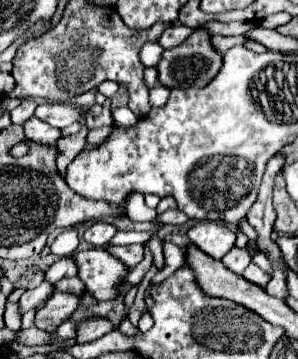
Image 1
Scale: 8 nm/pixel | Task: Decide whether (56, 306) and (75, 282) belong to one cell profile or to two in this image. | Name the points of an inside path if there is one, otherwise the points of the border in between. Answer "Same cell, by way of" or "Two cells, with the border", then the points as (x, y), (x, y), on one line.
Two cells, with the border (57, 291), (66, 294), (75, 294), (78, 295), (78, 298), (81, 299)

